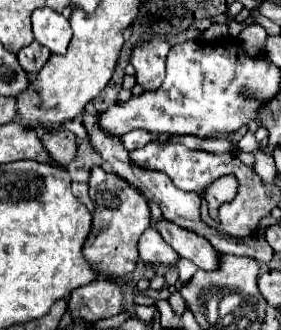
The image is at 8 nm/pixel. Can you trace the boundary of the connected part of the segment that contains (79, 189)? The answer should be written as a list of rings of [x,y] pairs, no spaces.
[[[72,183],[72,193],[88,207],[88,211],[94,209],[94,205],[92,205],[92,201],[88,197],[88,185],[84,185],[84,183]]]

